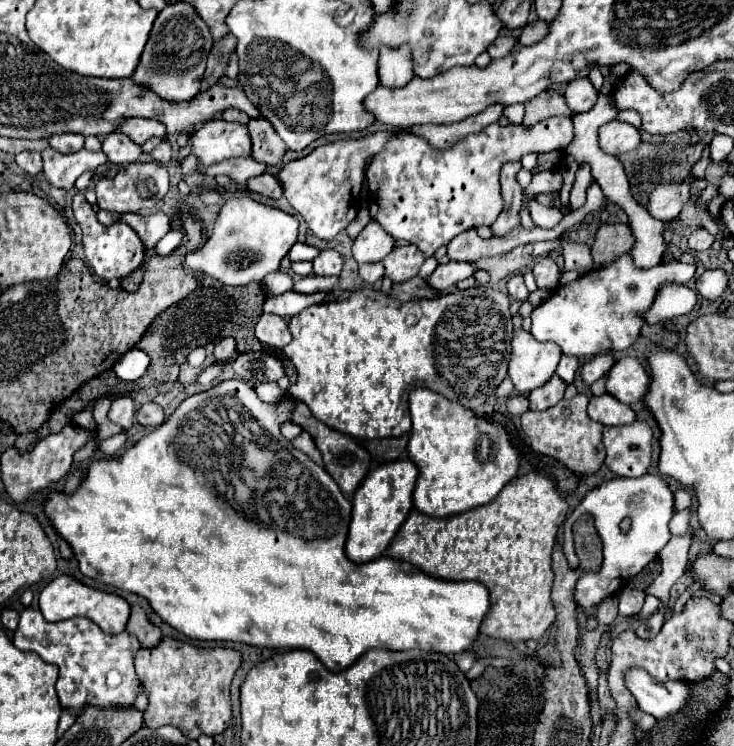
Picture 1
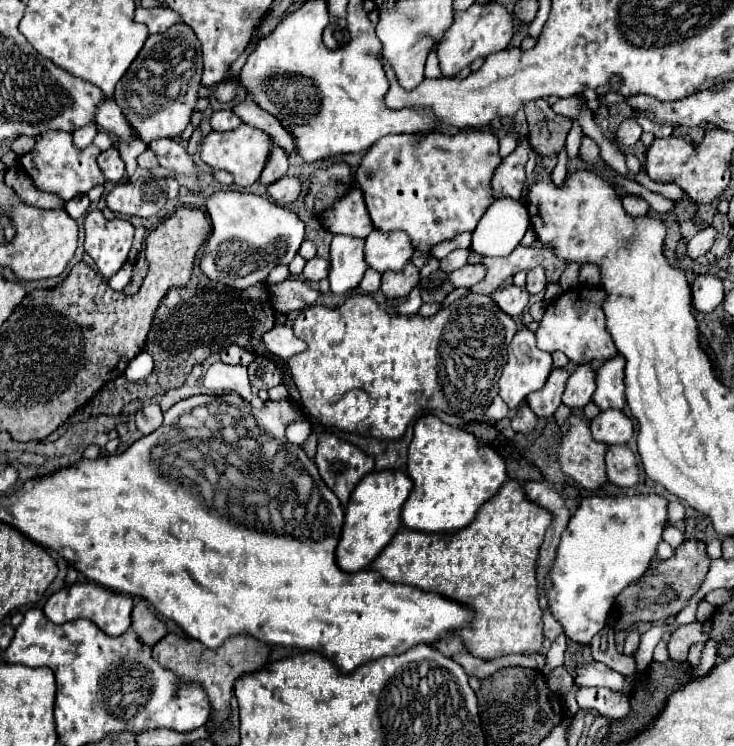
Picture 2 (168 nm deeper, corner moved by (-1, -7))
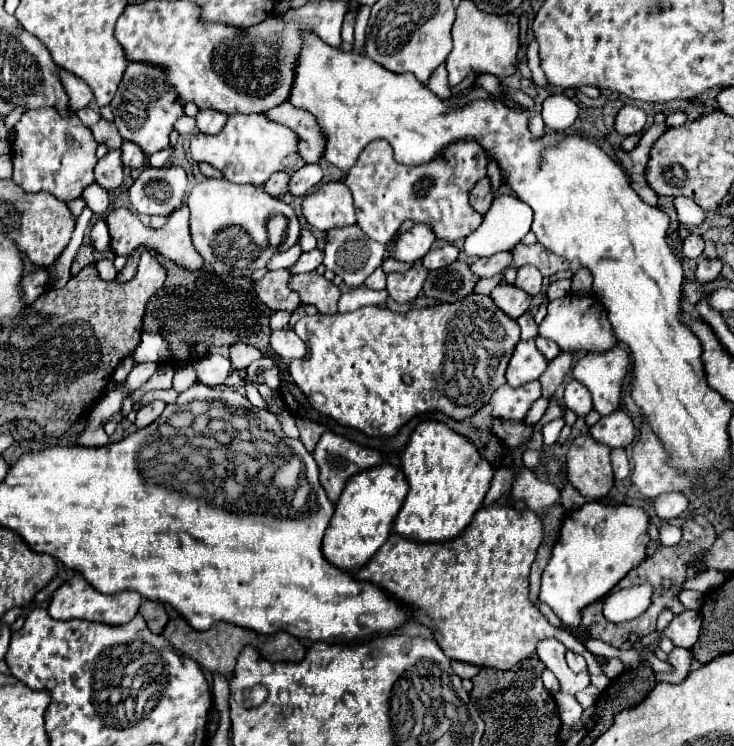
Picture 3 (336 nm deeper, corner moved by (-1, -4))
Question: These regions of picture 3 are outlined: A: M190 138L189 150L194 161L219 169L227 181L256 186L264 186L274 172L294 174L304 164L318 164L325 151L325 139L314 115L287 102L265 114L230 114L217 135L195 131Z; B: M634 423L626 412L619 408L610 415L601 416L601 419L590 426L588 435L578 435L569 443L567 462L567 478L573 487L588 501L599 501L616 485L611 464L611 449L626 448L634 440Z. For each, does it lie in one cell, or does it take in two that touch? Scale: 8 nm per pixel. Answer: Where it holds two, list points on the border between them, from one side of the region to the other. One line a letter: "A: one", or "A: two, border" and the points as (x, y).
A: two, border (265, 114), (276, 122), (288, 126), (294, 132), (297, 136), (297, 152), (305, 163)
B: two, border (589, 434), (600, 442), (611, 448)

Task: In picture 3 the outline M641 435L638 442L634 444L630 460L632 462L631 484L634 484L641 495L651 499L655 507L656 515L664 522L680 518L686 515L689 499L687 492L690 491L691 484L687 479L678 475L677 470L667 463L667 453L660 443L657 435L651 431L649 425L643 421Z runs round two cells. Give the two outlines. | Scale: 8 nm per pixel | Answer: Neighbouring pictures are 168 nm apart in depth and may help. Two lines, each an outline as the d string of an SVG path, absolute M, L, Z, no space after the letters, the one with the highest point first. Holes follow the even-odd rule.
M643 421L641 435L634 444L630 460L632 462L631 484L641 495L653 499L663 493L690 491L691 484L678 475L677 470L667 463L667 453L657 435Z
M685 492L663 493L651 499L655 507L656 515L664 522L680 518L686 515L689 499Z

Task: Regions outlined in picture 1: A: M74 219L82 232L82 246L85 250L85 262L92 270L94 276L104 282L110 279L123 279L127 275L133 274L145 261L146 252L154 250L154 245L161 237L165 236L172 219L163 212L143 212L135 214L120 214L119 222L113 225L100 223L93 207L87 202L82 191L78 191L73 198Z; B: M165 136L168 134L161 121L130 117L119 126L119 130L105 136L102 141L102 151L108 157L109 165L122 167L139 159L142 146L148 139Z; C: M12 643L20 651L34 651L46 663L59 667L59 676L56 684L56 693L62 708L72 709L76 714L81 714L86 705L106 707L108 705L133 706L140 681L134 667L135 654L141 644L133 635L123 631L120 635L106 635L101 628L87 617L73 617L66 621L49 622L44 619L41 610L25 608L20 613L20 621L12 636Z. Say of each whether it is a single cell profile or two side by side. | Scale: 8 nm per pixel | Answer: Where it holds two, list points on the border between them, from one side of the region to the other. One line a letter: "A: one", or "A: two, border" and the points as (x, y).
A: two, border (119, 222), (128, 224), (138, 234), (147, 250)
B: two, border (119, 130), (131, 138), (142, 145)
C: one

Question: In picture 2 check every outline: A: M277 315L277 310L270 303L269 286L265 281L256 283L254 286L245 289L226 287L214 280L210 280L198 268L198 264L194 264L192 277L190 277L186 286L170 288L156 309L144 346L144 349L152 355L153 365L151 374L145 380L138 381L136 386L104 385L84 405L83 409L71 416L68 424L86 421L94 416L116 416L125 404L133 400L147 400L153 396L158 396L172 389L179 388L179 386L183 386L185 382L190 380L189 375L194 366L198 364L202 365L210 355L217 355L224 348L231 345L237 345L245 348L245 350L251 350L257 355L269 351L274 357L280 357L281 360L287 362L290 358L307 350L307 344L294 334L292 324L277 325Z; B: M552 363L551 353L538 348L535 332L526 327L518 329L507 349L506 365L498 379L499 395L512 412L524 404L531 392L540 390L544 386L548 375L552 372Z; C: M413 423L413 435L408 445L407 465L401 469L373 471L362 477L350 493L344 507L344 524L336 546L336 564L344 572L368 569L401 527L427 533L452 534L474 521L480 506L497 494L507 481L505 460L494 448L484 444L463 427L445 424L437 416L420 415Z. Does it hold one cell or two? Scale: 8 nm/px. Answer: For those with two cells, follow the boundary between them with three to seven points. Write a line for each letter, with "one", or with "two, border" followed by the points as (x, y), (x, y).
A: two, border (276, 325), (262, 336), (262, 343), (267, 350)
B: one
C: two, border (403, 469), (411, 479), (412, 487), (401, 506), (400, 523), (402, 525)

